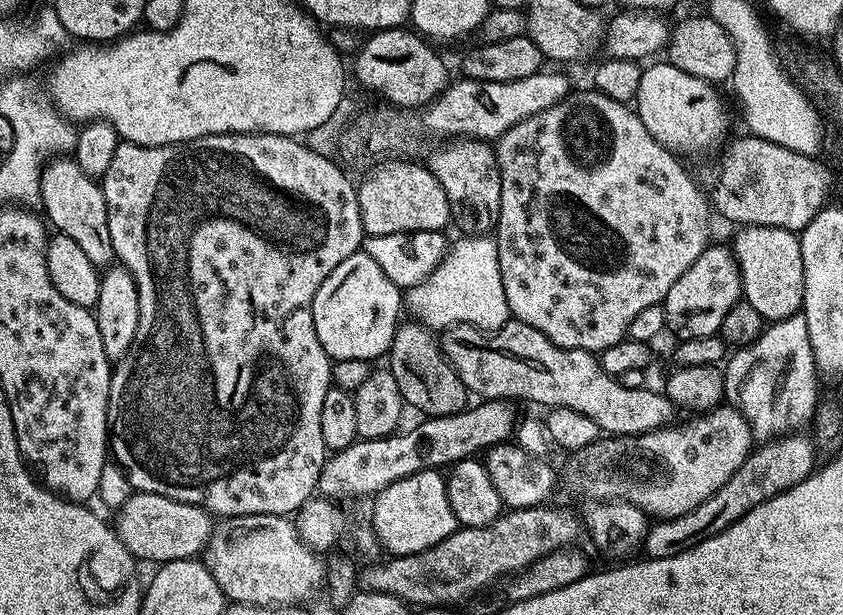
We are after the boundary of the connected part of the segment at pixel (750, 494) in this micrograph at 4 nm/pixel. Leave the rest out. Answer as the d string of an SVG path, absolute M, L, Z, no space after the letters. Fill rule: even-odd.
M790 434L777 442L768 442L757 447L748 453L746 462L738 466L734 478L730 478L730 482L726 482L722 490L710 494L710 498L702 502L702 506L694 506L694 510L678 518L662 520L649 527L646 541L647 559L674 558L674 554L682 554L698 546L698 542L706 542L706 538L714 538L714 534L722 534L722 530L738 522L738 518L754 510L754 506L790 490L798 482L811 476L814 472L813 460L812 444L804 434Z

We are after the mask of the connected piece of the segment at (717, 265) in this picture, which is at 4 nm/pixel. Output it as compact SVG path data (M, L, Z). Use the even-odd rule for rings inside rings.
M713 243L705 248L702 254L670 286L670 294L666 294L664 303L664 322L669 329L681 332L681 337L689 336L715 336L722 326L722 318L730 314L734 305L741 303L744 290L744 278L741 275L740 262L731 247Z

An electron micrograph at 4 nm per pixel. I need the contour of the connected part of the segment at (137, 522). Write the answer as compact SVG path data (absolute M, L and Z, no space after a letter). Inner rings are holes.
M133 491L115 513L114 533L137 561L190 560L203 549L214 520L203 508L183 504L162 494Z

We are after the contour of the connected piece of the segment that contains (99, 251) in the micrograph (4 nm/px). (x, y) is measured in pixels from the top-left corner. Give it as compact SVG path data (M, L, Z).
M75 159L60 160L54 165L51 163L45 169L40 183L40 197L47 223L51 227L53 224L56 232L71 238L85 252L86 258L90 258L90 262L96 269L107 269L116 260L114 241L110 239L104 189L91 177L82 174Z

